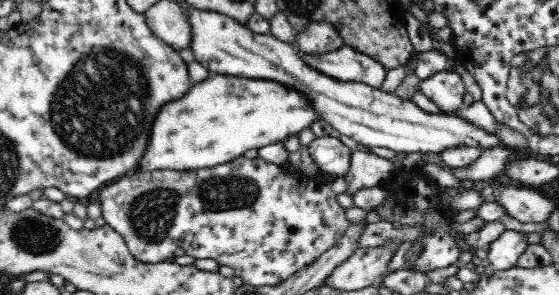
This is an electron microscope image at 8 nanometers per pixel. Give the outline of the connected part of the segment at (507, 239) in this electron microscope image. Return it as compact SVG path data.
M506 230L497 240L490 244L488 260L495 271L509 270L517 267L519 257L525 248L531 244L533 237Z

